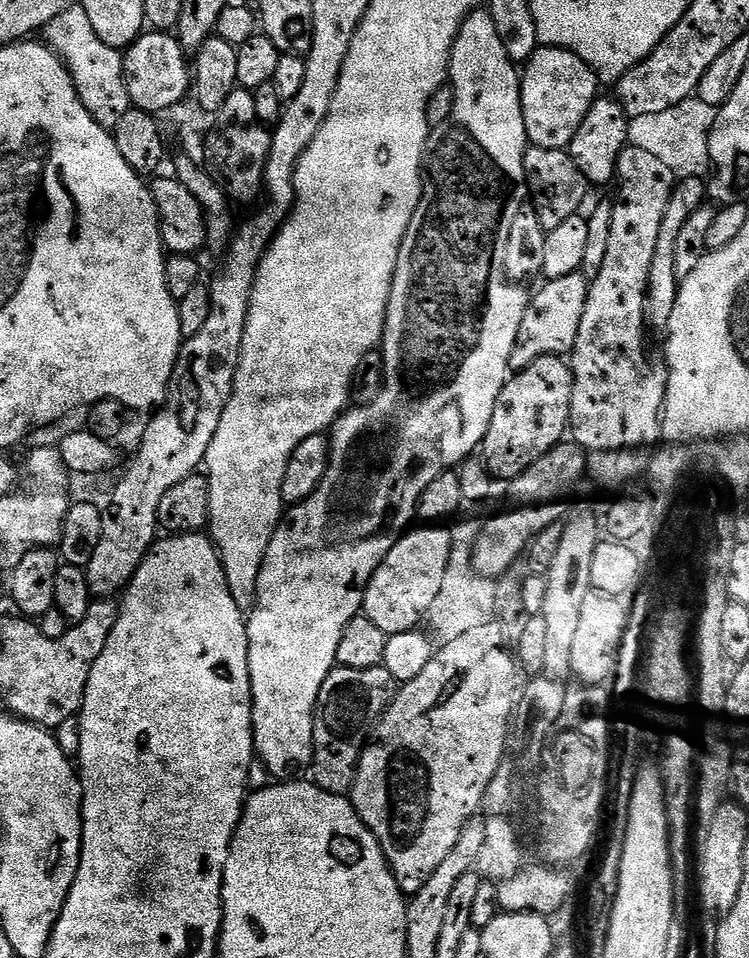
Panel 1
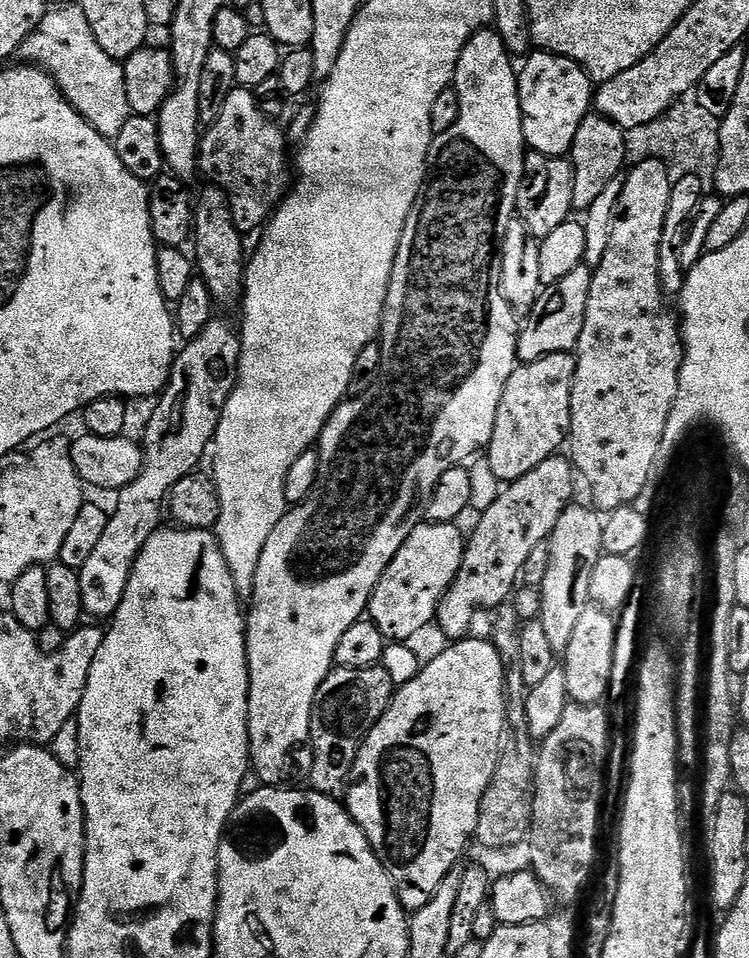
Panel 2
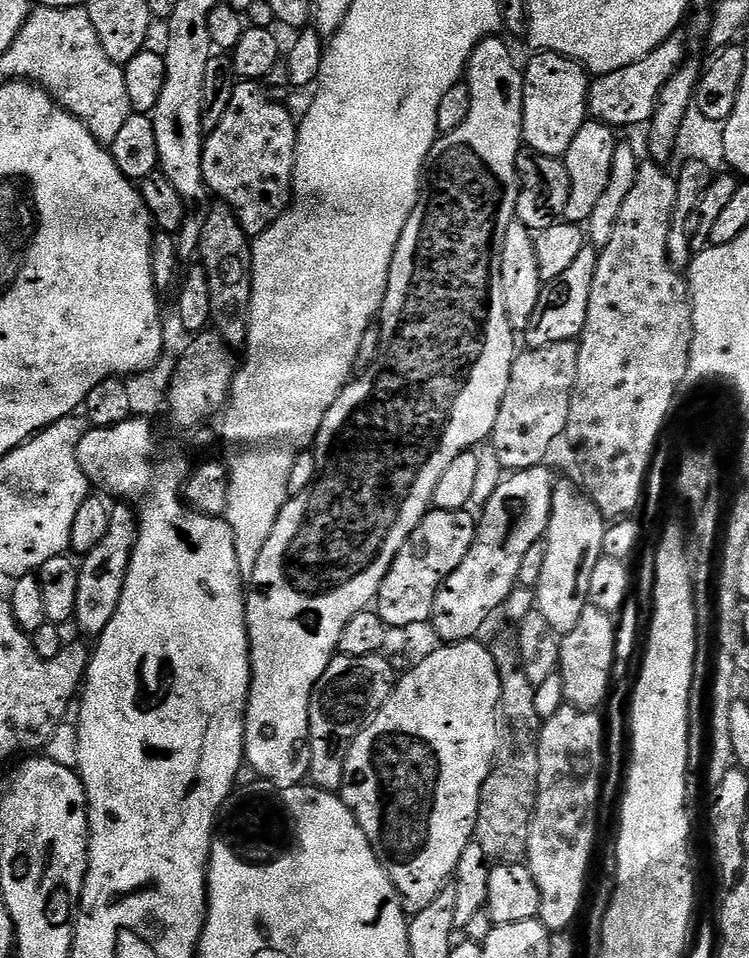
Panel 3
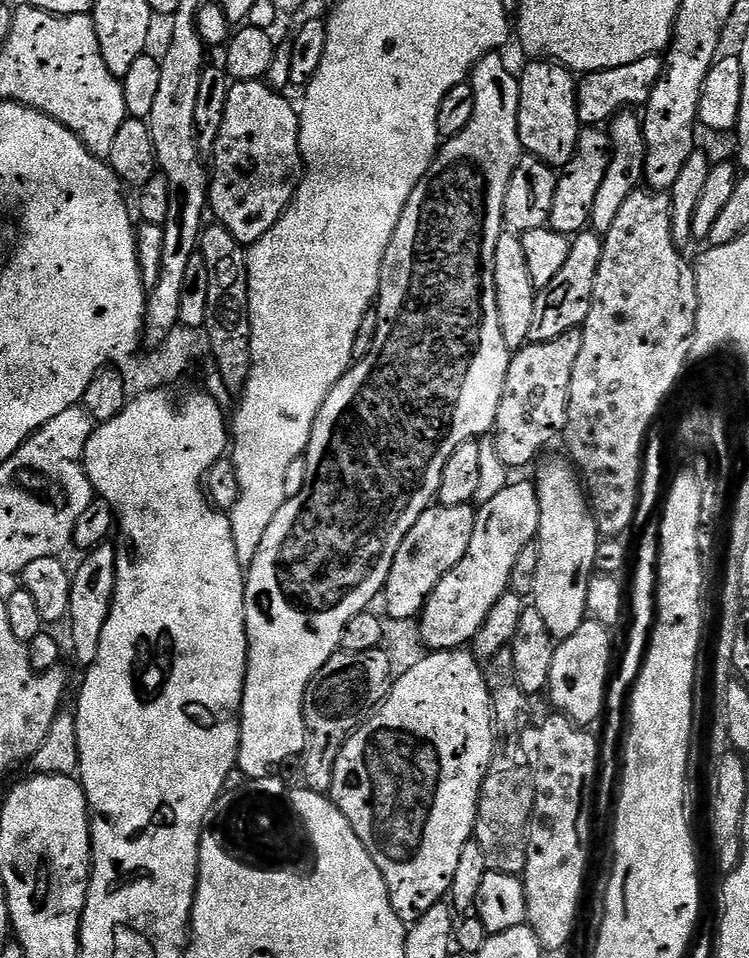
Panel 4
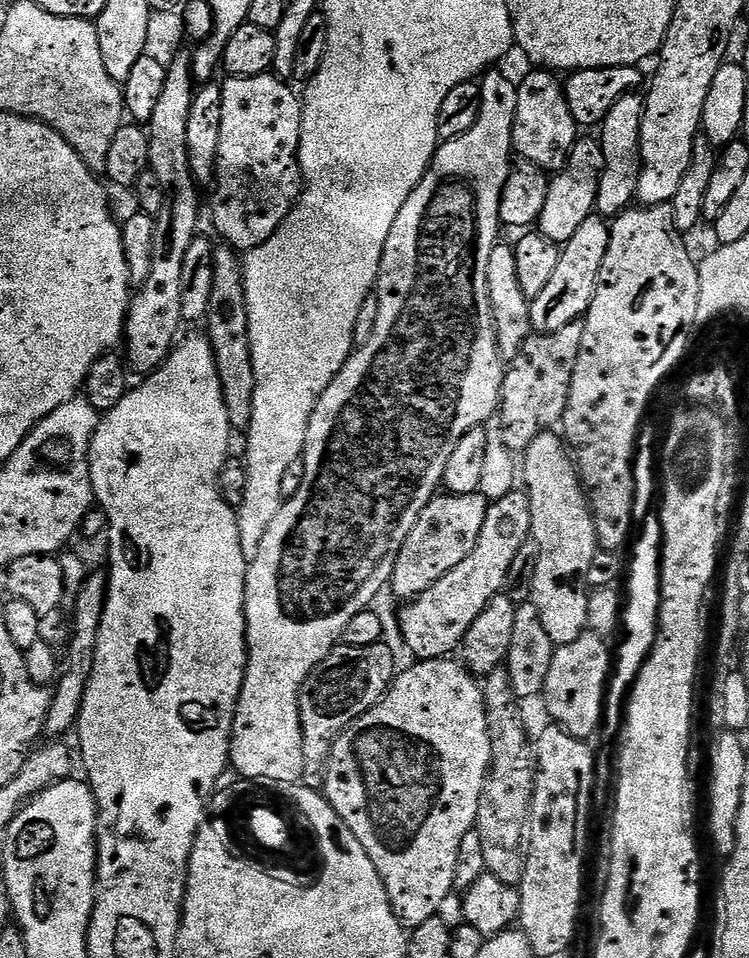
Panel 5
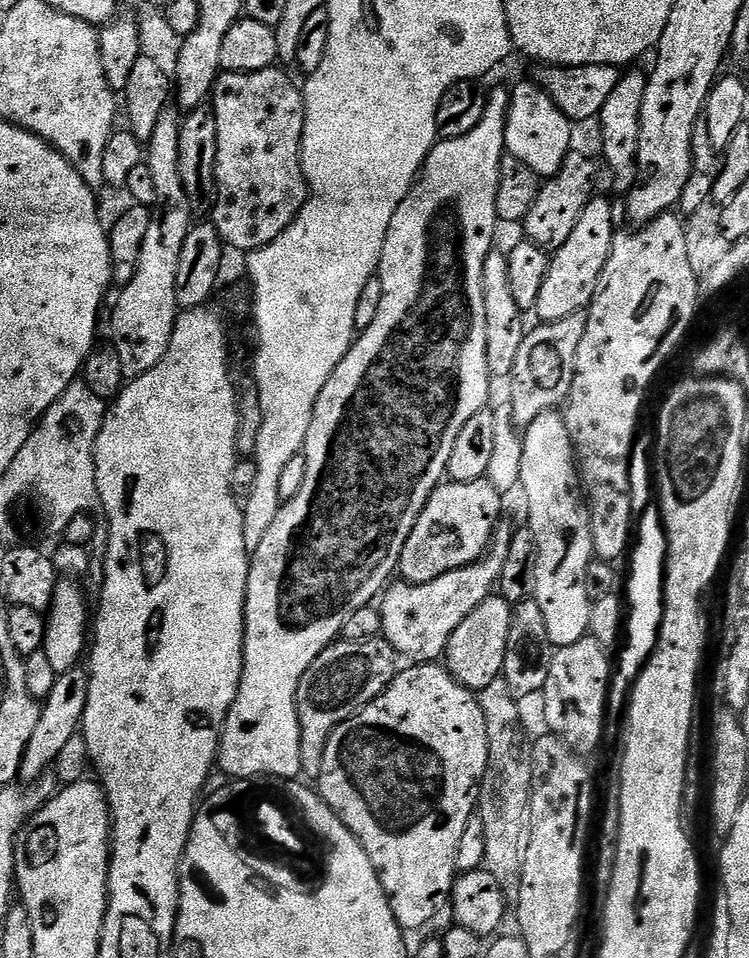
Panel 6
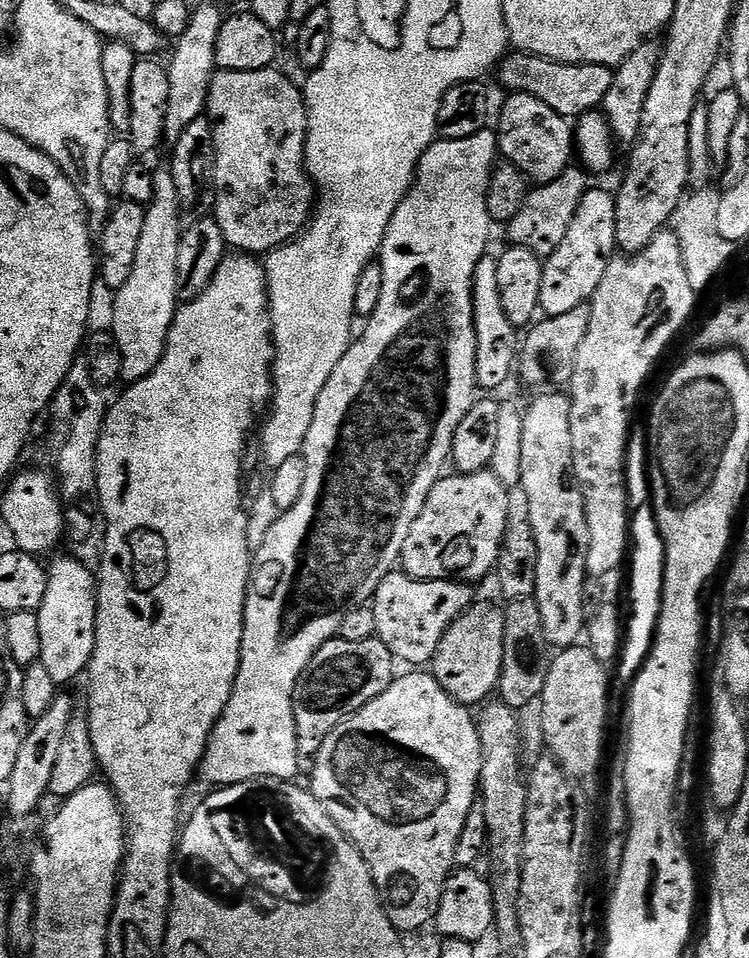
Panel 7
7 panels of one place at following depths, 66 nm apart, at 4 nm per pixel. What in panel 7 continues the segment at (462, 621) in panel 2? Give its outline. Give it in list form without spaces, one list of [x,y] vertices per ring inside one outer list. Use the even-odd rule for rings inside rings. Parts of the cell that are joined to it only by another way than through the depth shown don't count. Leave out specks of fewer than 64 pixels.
[[[403,570],[388,572],[370,601],[376,623],[375,639],[382,641],[396,655],[397,661],[404,663],[405,660],[408,666],[431,665],[438,650],[438,642],[442,642],[448,627],[474,603],[474,597],[468,588],[471,587],[467,583],[458,580],[416,580]]]

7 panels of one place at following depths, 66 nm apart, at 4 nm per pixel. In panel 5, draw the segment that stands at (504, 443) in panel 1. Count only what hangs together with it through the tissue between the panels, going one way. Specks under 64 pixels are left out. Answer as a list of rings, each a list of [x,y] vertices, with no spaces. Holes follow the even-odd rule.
[[[579,319],[570,322],[570,326],[562,326],[562,330],[533,334],[507,365],[498,421],[499,431],[513,454],[523,454],[534,438],[555,429],[563,421],[578,350],[582,350],[583,333],[584,322]]]

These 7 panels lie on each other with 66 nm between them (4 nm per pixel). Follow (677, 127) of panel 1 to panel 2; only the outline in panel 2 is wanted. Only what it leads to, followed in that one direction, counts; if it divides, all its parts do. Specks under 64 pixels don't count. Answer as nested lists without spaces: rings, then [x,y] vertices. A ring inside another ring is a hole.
[[[691,88],[671,105],[659,119],[640,130],[649,155],[663,161],[675,182],[686,176],[715,175],[720,161],[719,117],[699,105],[695,88]]]

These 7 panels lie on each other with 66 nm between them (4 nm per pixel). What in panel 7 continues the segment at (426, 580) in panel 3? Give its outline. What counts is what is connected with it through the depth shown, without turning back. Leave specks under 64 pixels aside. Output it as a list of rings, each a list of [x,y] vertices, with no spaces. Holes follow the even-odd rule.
[[[490,470],[445,475],[432,487],[422,506],[422,514],[418,514],[418,518],[414,518],[414,526],[410,526],[406,546],[402,546],[400,555],[403,571],[416,580],[473,582],[472,580],[480,580],[483,576],[491,577],[504,536],[510,527],[508,496],[509,489]]]

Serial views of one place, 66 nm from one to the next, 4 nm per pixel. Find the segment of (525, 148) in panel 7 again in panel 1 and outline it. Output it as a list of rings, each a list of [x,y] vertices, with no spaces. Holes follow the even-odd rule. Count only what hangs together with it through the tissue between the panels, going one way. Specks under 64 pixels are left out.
[[[537,46],[534,54],[523,65],[520,78],[520,97],[522,98],[522,118],[526,122],[528,143],[534,148],[567,149],[582,118],[590,106],[598,99],[598,81],[582,58],[578,58],[565,48]]]

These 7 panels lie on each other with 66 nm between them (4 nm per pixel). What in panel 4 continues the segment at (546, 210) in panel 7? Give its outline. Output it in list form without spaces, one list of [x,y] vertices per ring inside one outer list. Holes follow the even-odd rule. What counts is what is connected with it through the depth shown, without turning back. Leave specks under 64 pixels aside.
[[[588,126],[581,131],[576,143],[576,153],[566,165],[565,172],[568,173],[560,176],[560,186],[554,198],[554,210],[548,219],[548,224],[555,232],[561,232],[562,235],[572,238],[591,225],[594,198],[598,198],[598,190],[602,190],[611,154],[612,138],[603,127]]]

